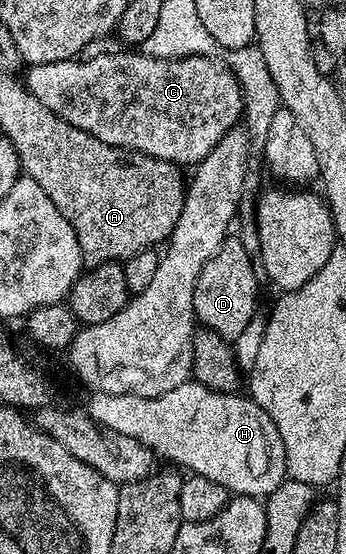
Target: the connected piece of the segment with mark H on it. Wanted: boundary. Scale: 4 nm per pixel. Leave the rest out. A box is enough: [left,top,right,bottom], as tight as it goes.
[87,380,286,498]

